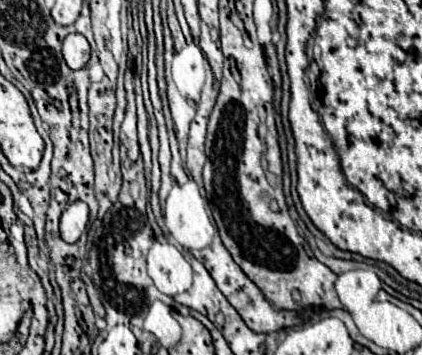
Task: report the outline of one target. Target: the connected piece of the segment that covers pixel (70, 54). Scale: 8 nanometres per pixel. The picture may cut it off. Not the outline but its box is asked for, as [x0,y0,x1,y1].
[63,32,91,70]

